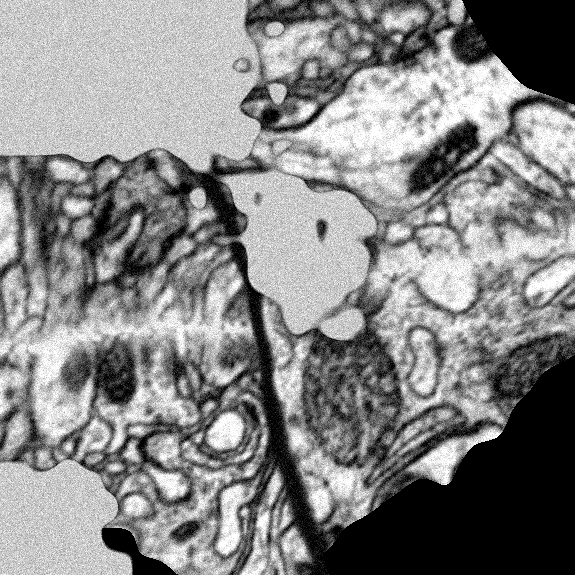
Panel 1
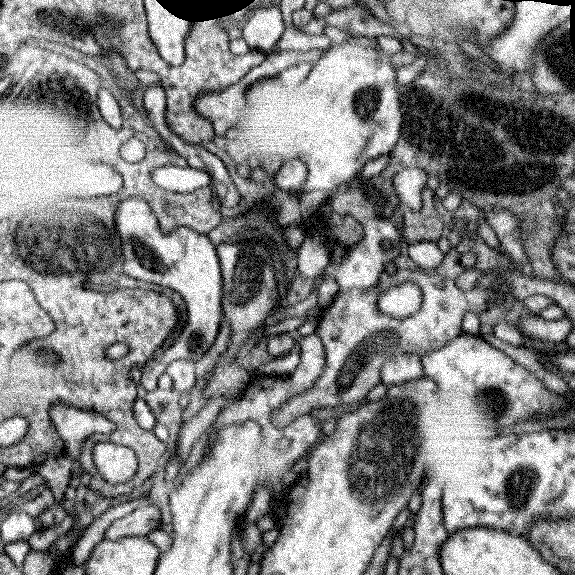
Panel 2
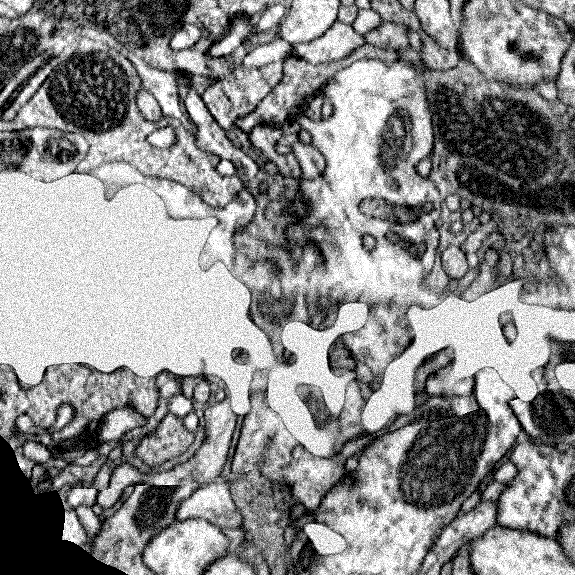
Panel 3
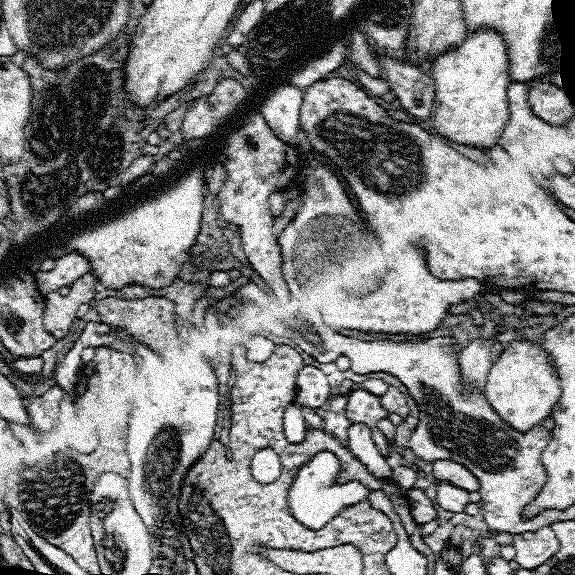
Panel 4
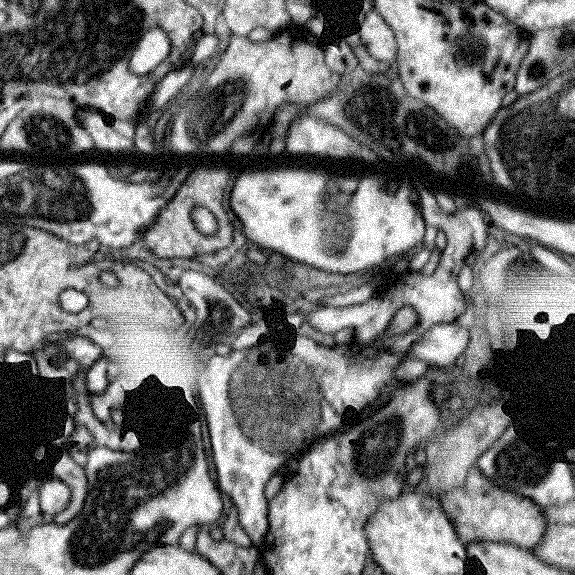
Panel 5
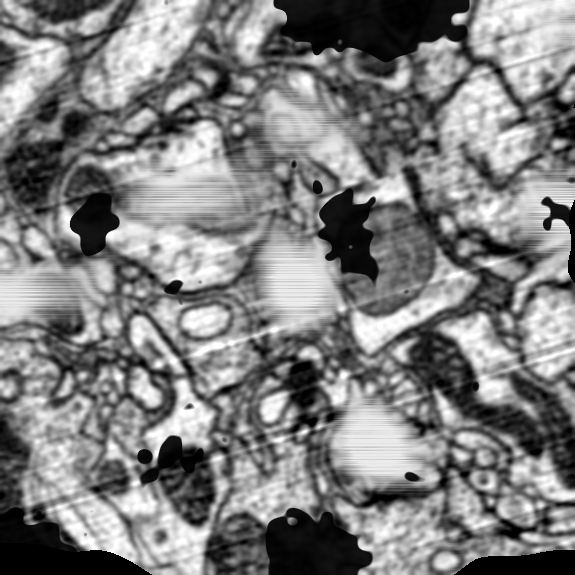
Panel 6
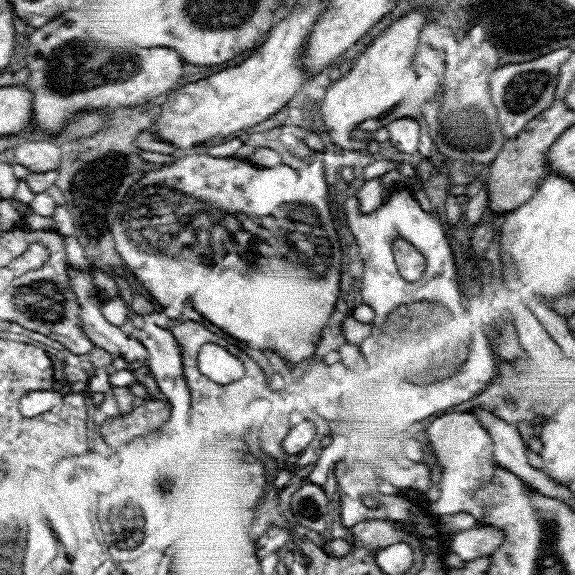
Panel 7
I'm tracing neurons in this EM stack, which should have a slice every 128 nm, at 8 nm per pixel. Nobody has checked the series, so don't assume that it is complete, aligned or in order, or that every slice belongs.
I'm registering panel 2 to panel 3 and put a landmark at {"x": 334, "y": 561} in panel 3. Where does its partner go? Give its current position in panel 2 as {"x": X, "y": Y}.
{"x": 283, "y": 567}

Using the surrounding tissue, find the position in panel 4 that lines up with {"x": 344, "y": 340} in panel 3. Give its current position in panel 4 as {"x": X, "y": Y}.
{"x": 254, "y": 233}

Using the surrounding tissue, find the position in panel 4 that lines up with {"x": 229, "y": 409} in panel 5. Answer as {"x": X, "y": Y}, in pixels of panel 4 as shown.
{"x": 368, "y": 316}

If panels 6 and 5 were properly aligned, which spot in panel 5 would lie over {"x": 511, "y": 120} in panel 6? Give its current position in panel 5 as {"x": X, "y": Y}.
{"x": 398, "y": 568}

